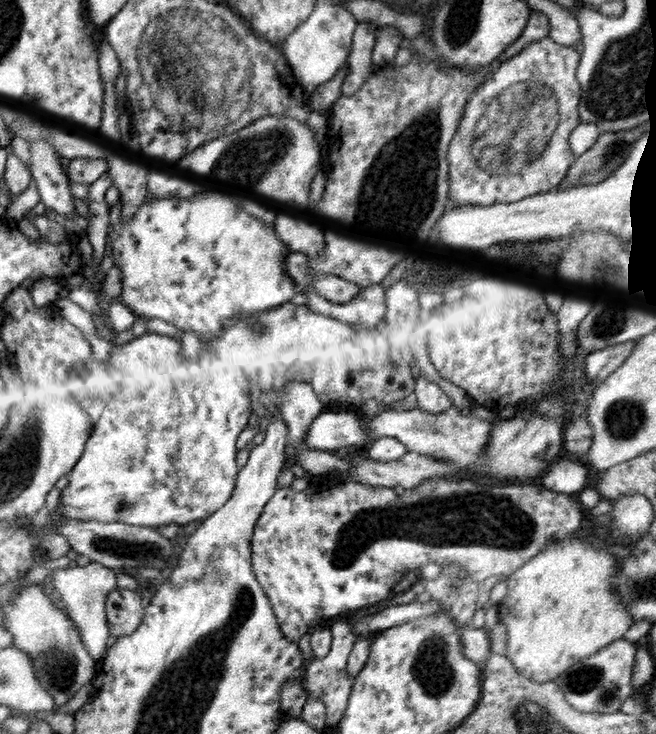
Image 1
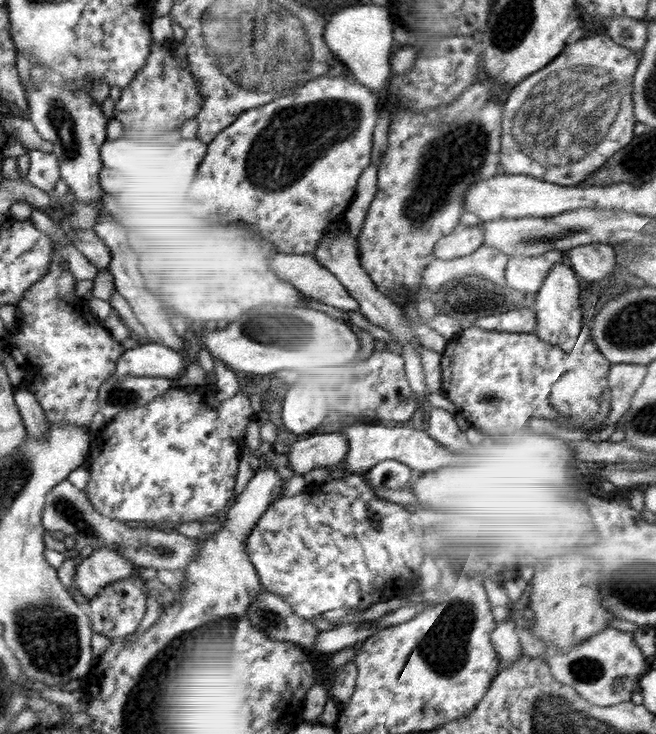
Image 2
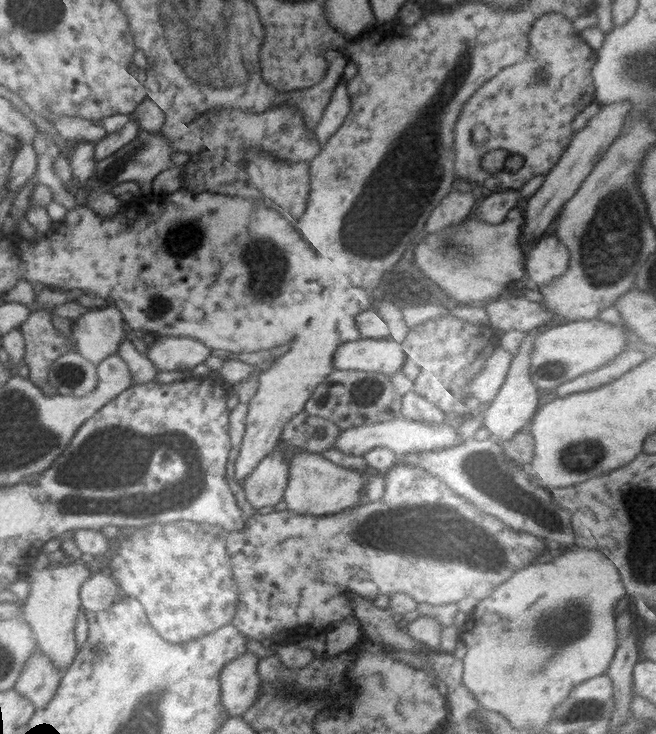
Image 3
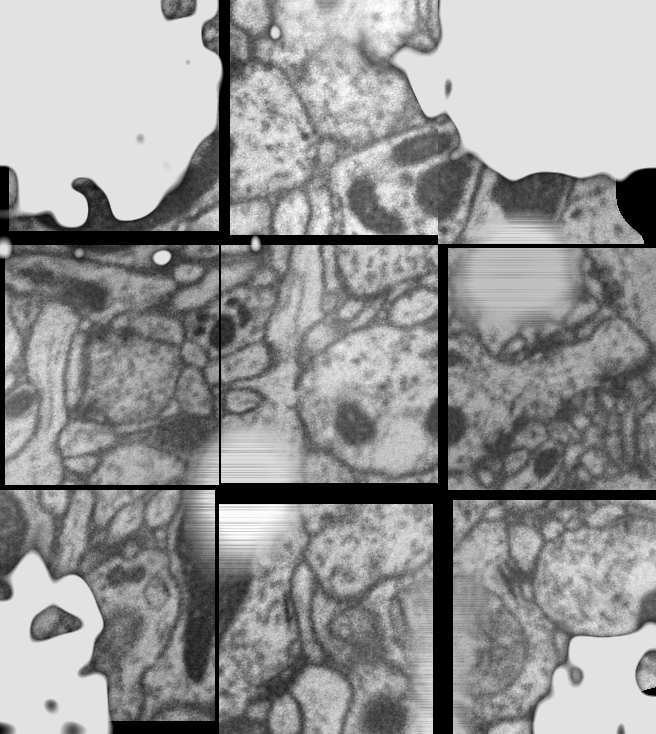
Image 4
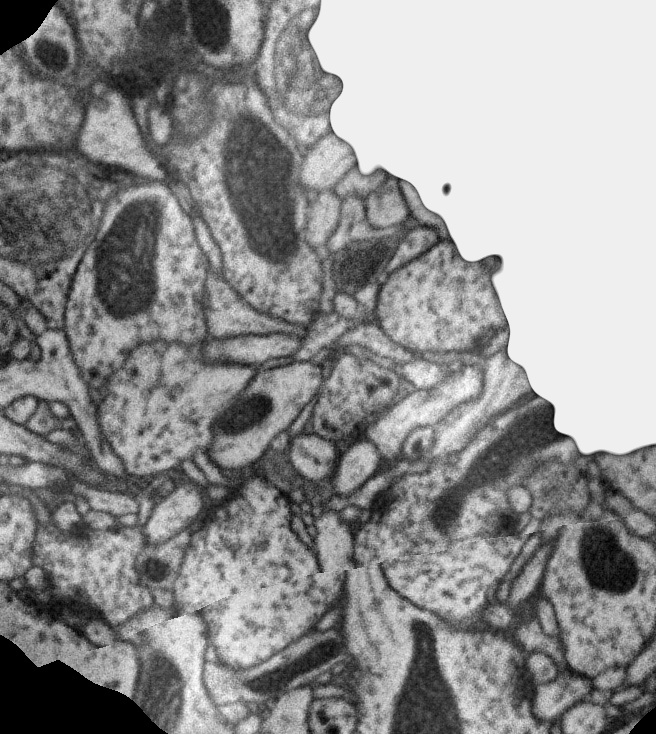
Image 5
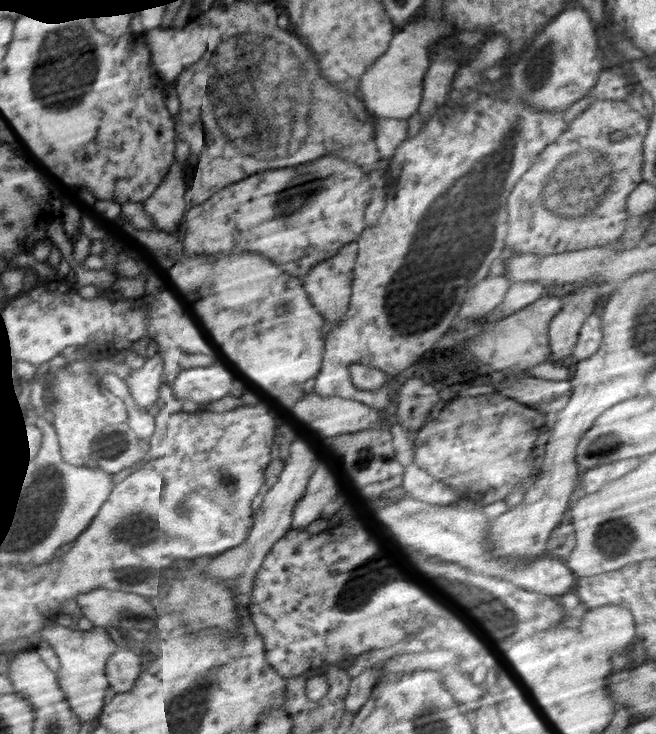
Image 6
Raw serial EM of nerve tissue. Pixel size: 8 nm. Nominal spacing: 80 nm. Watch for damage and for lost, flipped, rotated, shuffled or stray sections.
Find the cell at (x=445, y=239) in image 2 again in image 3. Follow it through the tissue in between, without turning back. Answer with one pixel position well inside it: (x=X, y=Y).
(x=457, y=206)

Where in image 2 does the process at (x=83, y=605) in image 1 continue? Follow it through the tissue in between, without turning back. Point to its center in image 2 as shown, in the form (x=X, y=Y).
(x=105, y=567)

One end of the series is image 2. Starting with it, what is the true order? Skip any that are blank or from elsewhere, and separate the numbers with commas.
2, 5, 1, 6, 4, 3

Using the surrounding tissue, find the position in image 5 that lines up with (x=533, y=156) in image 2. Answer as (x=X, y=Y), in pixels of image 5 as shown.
(x=318, y=114)

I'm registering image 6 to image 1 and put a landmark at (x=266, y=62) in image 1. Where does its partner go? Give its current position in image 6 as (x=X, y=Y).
(x=336, y=97)

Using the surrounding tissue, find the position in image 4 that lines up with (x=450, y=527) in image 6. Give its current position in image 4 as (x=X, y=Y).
(x=120, y=294)

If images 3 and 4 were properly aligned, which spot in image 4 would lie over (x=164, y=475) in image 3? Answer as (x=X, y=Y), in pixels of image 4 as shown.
(x=397, y=188)

